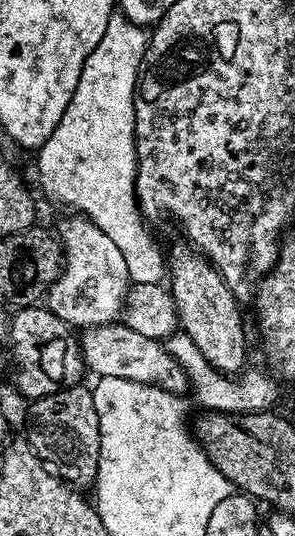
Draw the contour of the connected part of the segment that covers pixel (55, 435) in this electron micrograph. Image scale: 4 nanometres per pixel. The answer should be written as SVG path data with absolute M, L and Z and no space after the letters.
M79 384L76 386L68 386L63 389L52 392L48 396L43 398L35 398L29 403L30 406L30 435L28 435L28 441L34 453L46 463L47 466L53 468L58 477L62 479L63 482L69 484L74 488L82 488L78 486L90 486L95 485L98 476L98 461L100 460L100 420L96 416L96 404L94 403L94 391L93 389L87 388L85 390L85 385Z

